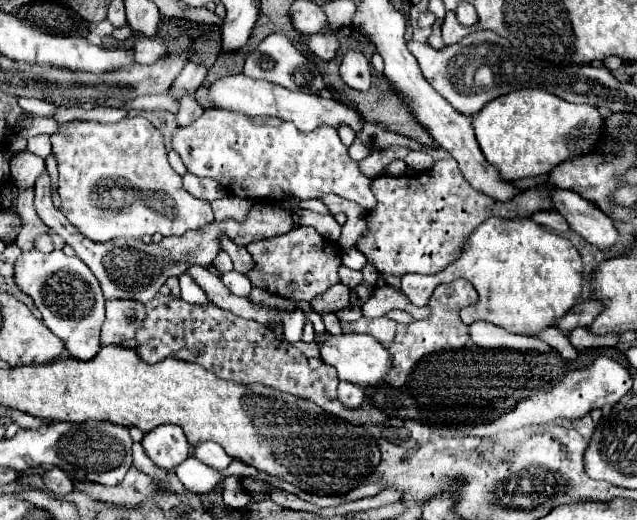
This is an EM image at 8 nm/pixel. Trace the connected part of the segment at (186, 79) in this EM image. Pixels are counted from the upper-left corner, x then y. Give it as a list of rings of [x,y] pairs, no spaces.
[[[187,63],[187,65],[183,67],[183,71],[177,75],[177,79],[175,79],[173,87],[171,87],[171,95],[173,95],[175,99],[181,99],[181,97],[187,95],[187,93],[195,93],[195,91],[201,87],[205,75],[207,75],[207,69],[205,69],[203,65]]]

